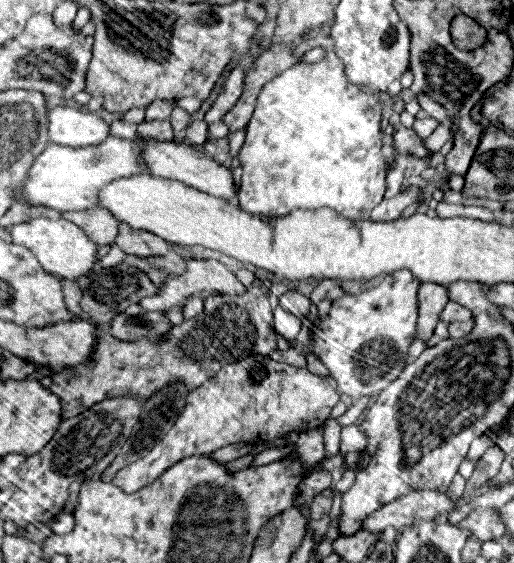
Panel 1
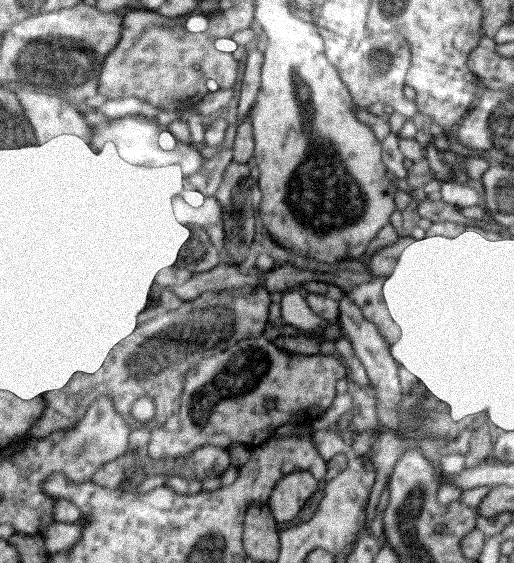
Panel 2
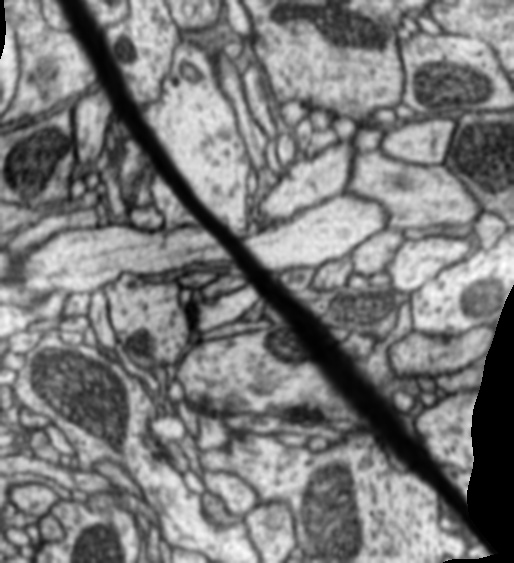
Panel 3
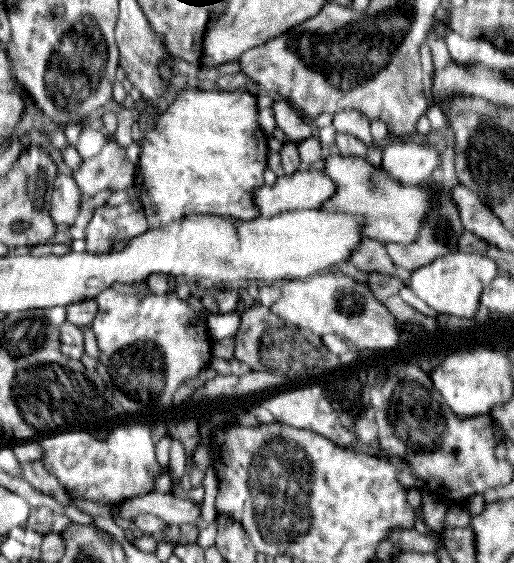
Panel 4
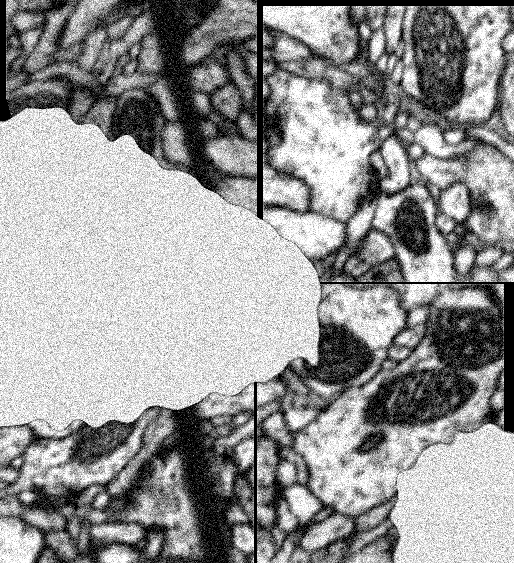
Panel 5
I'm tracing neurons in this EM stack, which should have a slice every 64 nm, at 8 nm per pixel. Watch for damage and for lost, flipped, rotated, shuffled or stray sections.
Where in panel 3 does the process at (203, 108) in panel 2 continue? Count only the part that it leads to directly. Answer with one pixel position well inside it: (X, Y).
(292, 112)

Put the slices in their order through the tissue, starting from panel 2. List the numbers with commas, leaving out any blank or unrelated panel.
2, 3, 1, 4, 5

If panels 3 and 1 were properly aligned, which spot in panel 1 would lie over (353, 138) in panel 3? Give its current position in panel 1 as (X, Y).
(127, 125)

